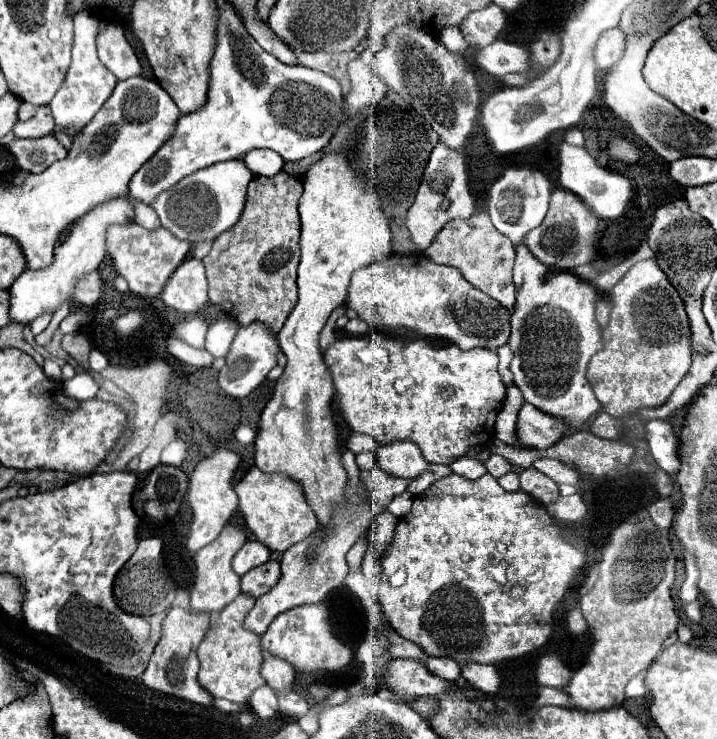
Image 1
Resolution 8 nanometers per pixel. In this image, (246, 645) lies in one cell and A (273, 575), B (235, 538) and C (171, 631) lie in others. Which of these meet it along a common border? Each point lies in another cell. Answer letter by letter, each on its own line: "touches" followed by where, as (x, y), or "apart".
A: touches (248, 594)
B: touches (231, 601)
C: touches (199, 668)

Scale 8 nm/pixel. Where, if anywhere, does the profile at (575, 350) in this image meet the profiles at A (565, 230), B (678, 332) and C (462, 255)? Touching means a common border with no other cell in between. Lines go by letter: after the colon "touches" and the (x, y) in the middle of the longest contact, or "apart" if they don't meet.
A: touches (540, 261)
B: touches (588, 364)
C: touches (512, 277)

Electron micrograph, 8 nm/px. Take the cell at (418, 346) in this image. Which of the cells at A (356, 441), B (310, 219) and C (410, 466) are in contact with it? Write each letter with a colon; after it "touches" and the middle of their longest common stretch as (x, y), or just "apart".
A: touches (368, 435)
B: touches (330, 377)
C: touches (409, 441)

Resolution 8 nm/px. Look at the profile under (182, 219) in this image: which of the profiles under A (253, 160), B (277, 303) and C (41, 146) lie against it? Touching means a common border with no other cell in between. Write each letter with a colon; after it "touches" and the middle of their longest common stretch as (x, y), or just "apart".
A: touches (247, 167)
B: touches (240, 212)
C: apart

